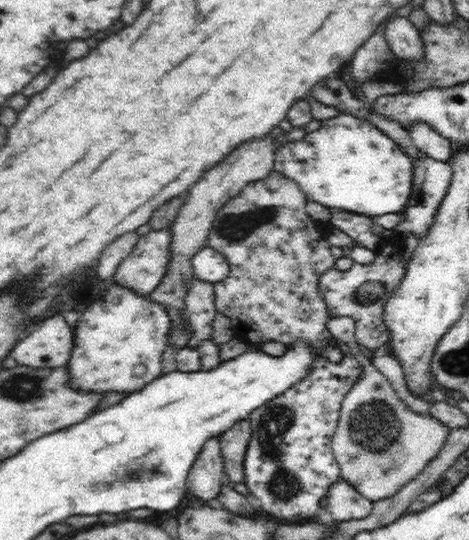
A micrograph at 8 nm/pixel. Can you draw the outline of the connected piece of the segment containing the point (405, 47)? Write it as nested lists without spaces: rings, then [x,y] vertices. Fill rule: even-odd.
[[[392,17],[384,31],[385,40],[396,58],[420,61],[422,58],[421,31],[409,17]]]

